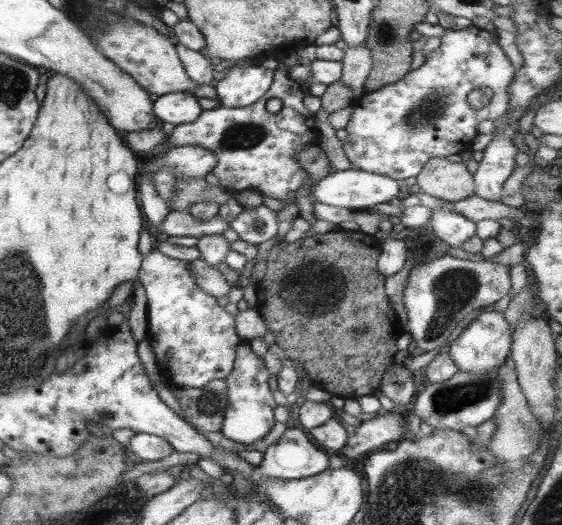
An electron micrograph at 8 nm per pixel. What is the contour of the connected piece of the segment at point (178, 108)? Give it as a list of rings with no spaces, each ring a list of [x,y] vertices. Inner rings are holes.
[[[188,92],[165,93],[153,101],[153,113],[162,123],[192,123],[203,109]]]

